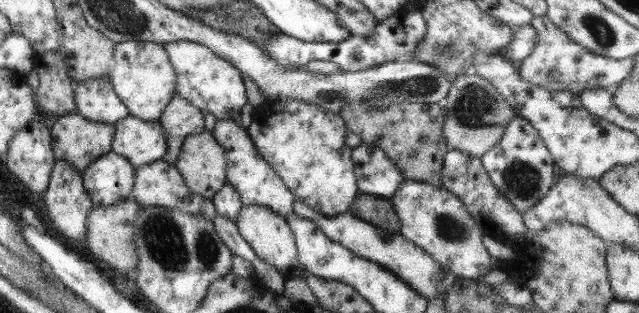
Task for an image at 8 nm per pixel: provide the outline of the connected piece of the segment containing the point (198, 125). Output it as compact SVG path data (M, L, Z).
M178 95L165 106L158 122L164 128L167 140L167 152L163 160L172 165L179 159L184 140L205 130L204 114Z

